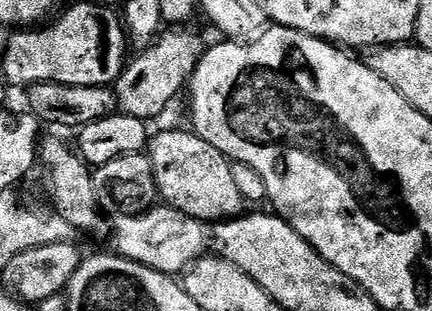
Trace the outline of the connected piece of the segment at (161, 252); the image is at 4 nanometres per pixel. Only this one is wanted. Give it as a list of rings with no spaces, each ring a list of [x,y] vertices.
[[[161,204],[146,213],[117,216],[110,229],[110,238],[116,246],[115,252],[121,257],[142,263],[159,273],[180,275],[195,261],[209,252],[210,233],[206,230],[205,222],[194,219],[182,211],[172,209],[169,205]]]

